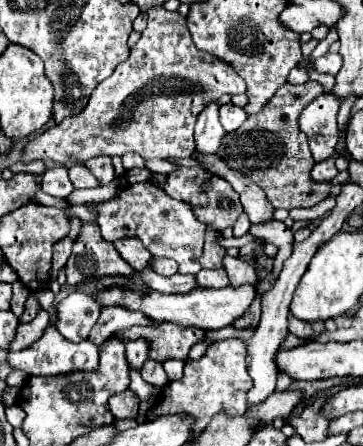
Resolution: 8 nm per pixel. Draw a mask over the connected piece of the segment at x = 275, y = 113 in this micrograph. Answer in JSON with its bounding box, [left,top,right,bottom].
[219,80,331,208]

